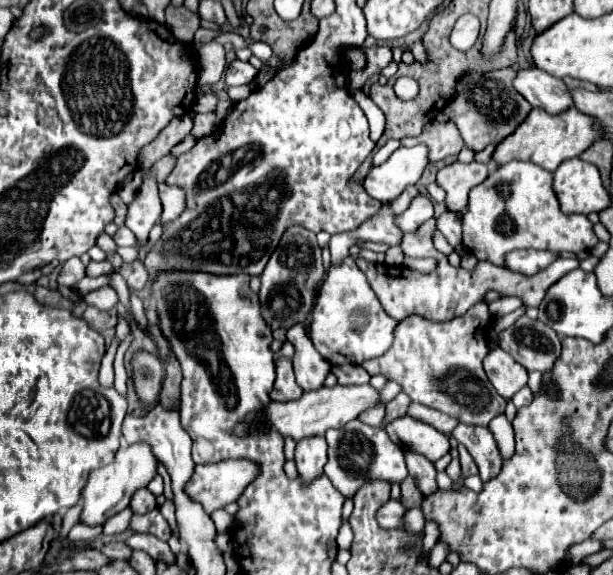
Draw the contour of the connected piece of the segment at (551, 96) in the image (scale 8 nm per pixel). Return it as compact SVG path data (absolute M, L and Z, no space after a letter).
M536 68L520 70L514 86L534 108L544 108L548 114L562 114L574 106L566 84Z

